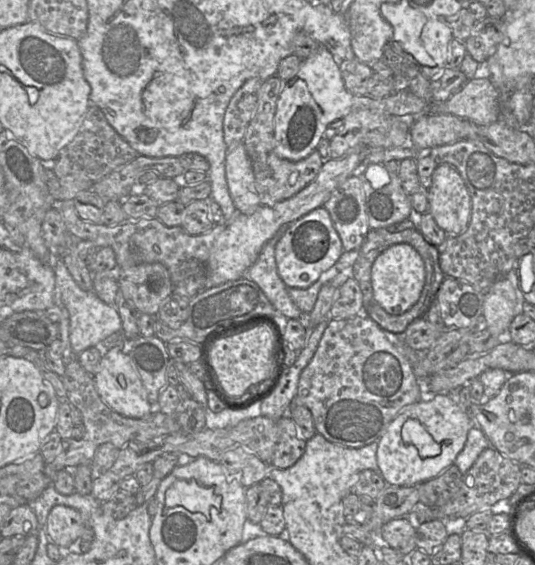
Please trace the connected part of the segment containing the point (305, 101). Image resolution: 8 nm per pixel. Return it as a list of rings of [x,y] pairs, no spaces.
[[[320,46],[313,56],[303,59],[296,77],[285,81],[274,116],[275,153],[292,162],[305,159],[317,149],[328,125],[344,119],[355,109],[368,109],[395,116],[437,114],[429,112],[429,104],[410,90],[398,91],[385,98],[351,94],[344,85],[333,55],[326,47]]]

